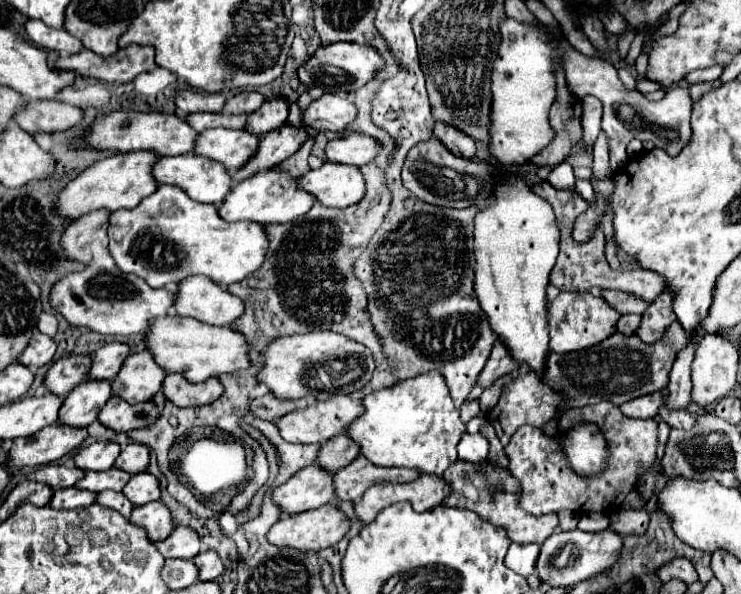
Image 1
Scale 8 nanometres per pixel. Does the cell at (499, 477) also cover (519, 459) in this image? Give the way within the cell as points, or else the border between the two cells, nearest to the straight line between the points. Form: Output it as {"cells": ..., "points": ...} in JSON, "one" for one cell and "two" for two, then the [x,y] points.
{"cells":"two","points":[[508,468],[510,473],[518,478],[523,487],[520,507],[526,510],[526,513],[534,515],[558,513]]}

